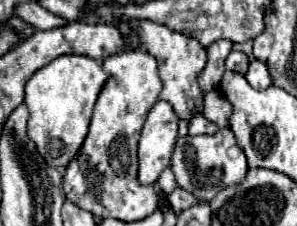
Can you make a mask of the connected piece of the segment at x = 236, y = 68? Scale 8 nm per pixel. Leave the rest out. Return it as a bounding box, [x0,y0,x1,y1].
[226,51,250,75]

